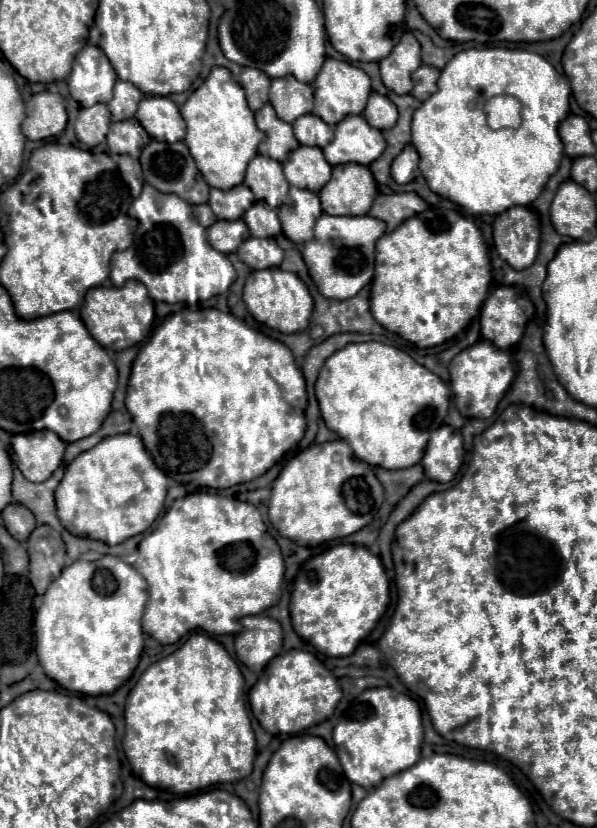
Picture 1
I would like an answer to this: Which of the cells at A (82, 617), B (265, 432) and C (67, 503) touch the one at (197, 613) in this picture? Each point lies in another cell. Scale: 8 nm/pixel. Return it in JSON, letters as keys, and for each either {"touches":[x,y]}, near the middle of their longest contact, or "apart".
{"A":{"touches":[147,597]},"B":{"touches":[205,489]},"C":{"touches":[159,517]}}

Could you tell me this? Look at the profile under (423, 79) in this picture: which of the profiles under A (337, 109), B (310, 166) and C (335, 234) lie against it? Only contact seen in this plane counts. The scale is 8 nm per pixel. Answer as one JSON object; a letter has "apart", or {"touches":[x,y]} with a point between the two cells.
{"A":"apart","B":"apart","C":"apart"}

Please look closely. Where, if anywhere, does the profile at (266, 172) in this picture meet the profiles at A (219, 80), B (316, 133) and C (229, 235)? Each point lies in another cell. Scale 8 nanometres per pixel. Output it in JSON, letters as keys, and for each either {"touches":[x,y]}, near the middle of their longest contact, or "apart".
{"A":{"touches":[246,167]},"B":"apart","C":"apart"}

